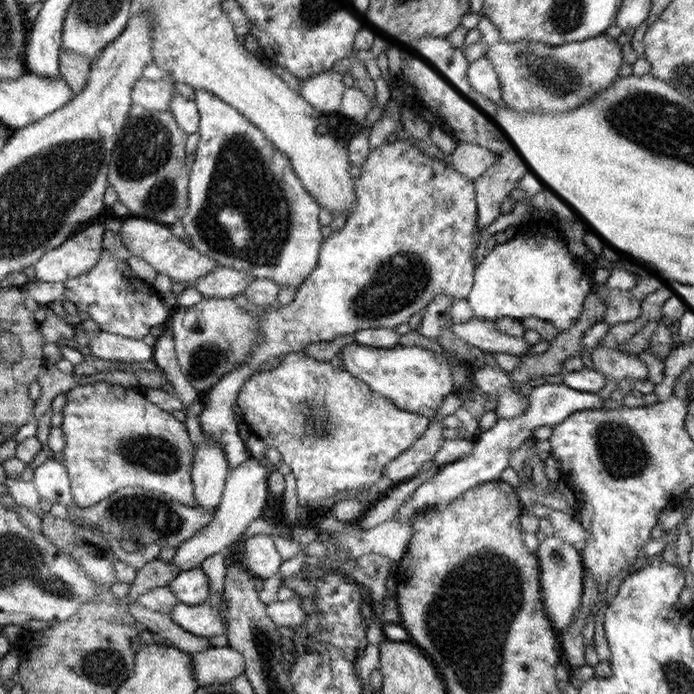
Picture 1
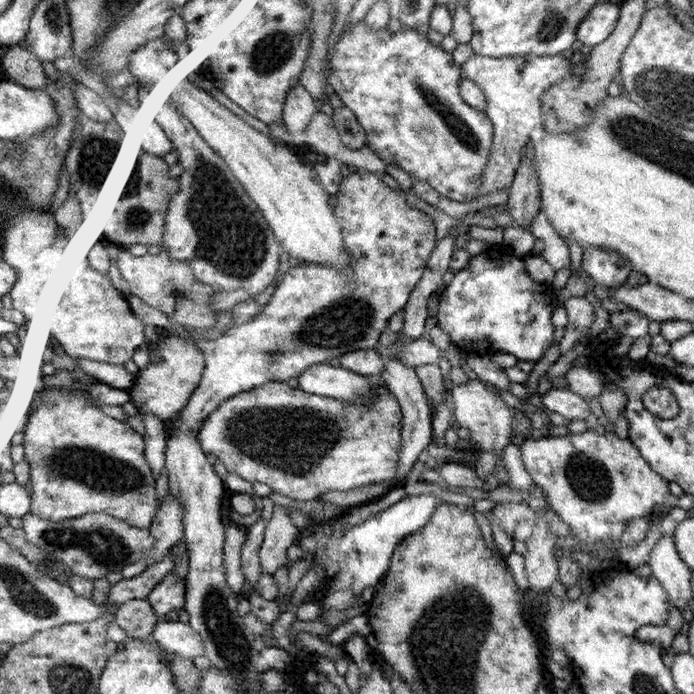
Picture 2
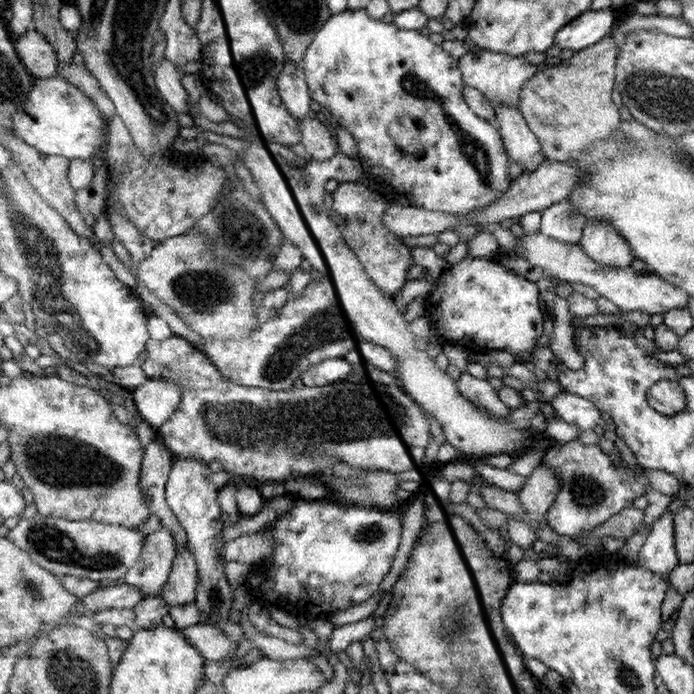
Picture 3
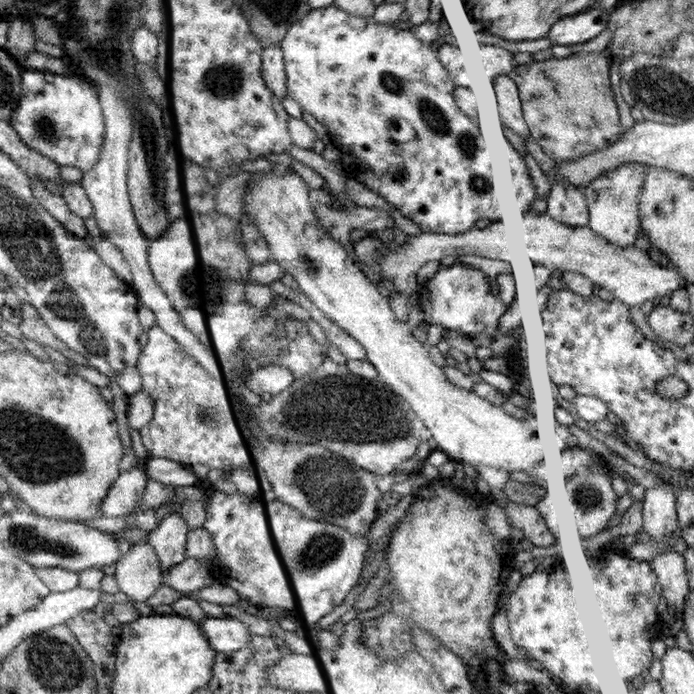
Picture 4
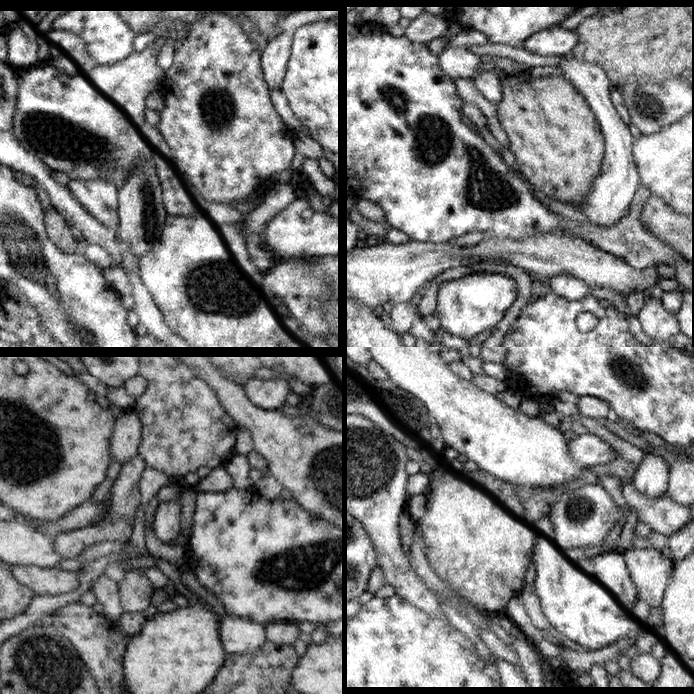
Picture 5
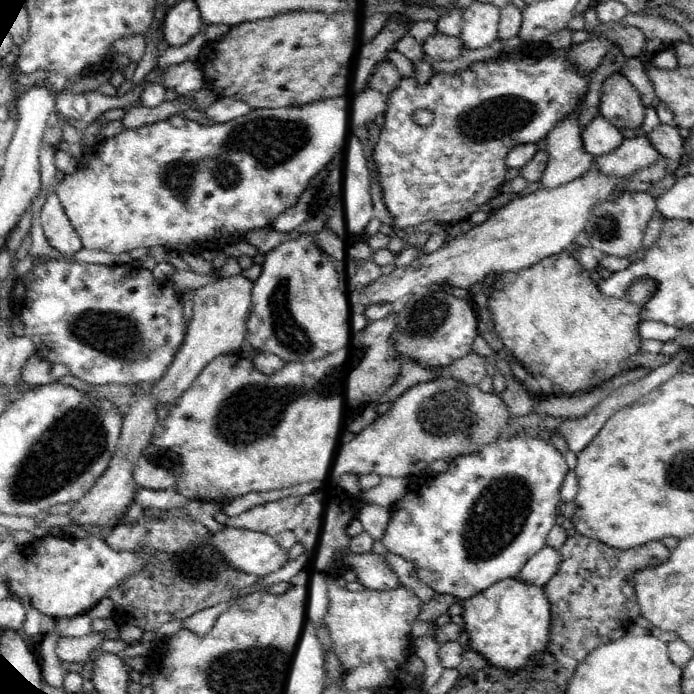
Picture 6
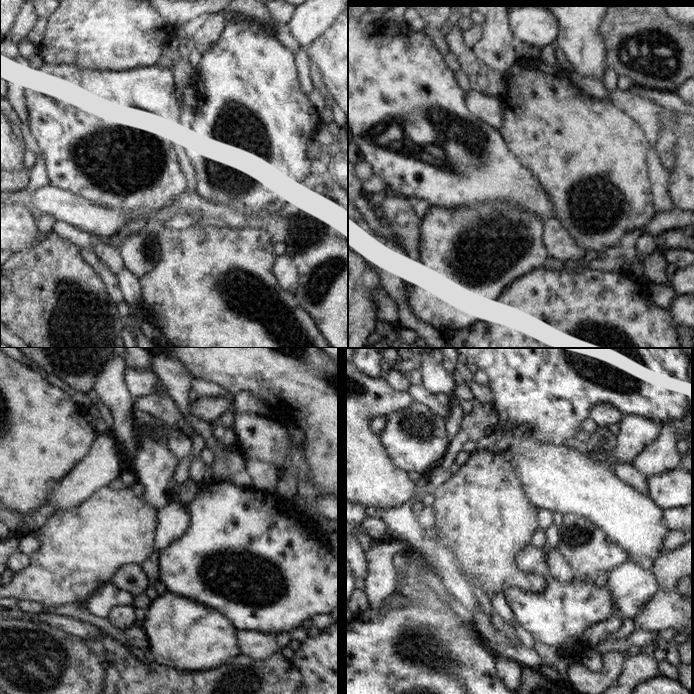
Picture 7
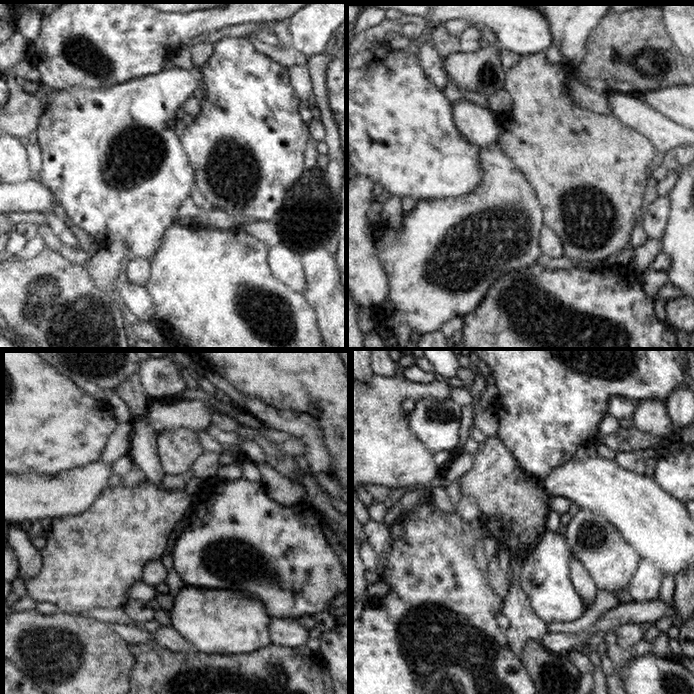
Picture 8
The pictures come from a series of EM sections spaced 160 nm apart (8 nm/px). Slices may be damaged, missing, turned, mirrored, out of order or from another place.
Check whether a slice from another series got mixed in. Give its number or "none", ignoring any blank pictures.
none

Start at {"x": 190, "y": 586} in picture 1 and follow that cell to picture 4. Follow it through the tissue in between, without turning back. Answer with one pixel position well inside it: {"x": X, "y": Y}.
{"x": 169, "y": 540}

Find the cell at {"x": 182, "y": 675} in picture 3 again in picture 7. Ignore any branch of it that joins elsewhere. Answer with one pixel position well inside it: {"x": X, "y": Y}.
{"x": 179, "y": 638}

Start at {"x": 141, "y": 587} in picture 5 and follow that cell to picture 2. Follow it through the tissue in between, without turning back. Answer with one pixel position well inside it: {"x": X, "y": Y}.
{"x": 168, "y": 530}

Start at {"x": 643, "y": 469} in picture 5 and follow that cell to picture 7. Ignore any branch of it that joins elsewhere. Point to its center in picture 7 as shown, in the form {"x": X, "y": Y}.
{"x": 662, "y": 456}

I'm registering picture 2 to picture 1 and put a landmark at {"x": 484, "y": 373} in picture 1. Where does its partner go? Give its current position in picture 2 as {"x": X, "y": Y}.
{"x": 451, "y": 396}

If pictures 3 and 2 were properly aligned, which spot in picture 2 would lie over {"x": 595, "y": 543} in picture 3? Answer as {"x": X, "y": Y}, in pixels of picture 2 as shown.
{"x": 601, "y": 543}

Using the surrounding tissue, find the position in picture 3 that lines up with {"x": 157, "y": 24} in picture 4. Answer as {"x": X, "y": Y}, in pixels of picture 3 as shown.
{"x": 169, "y": 25}

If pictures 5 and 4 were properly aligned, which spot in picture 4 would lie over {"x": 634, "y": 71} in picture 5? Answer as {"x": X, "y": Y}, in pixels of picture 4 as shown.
{"x": 648, "y": 59}

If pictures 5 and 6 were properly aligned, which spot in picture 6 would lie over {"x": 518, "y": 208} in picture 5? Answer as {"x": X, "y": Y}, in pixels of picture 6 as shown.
{"x": 323, "y": 119}

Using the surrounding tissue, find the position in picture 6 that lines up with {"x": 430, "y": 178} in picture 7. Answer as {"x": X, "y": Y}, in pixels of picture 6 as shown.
{"x": 252, "y": 197}

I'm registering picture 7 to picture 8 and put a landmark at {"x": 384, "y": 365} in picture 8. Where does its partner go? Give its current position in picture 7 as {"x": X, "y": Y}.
{"x": 369, "y": 373}

